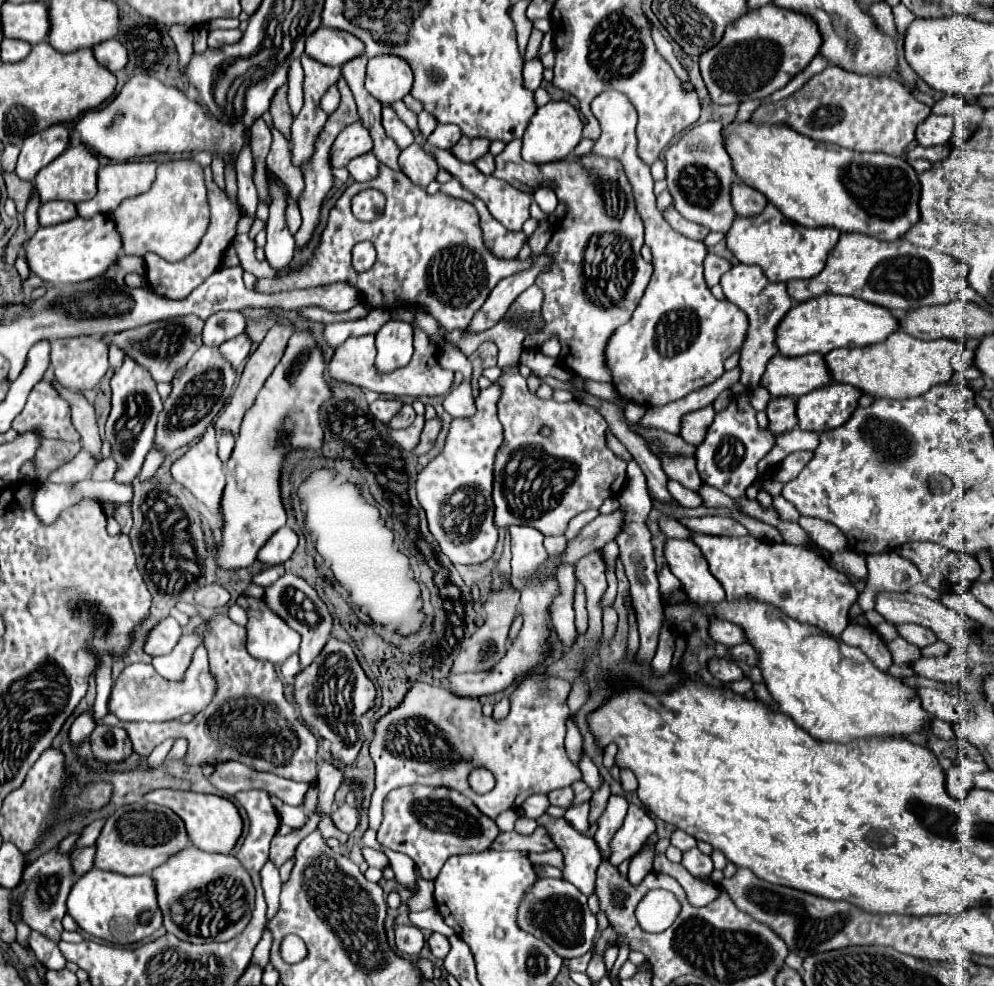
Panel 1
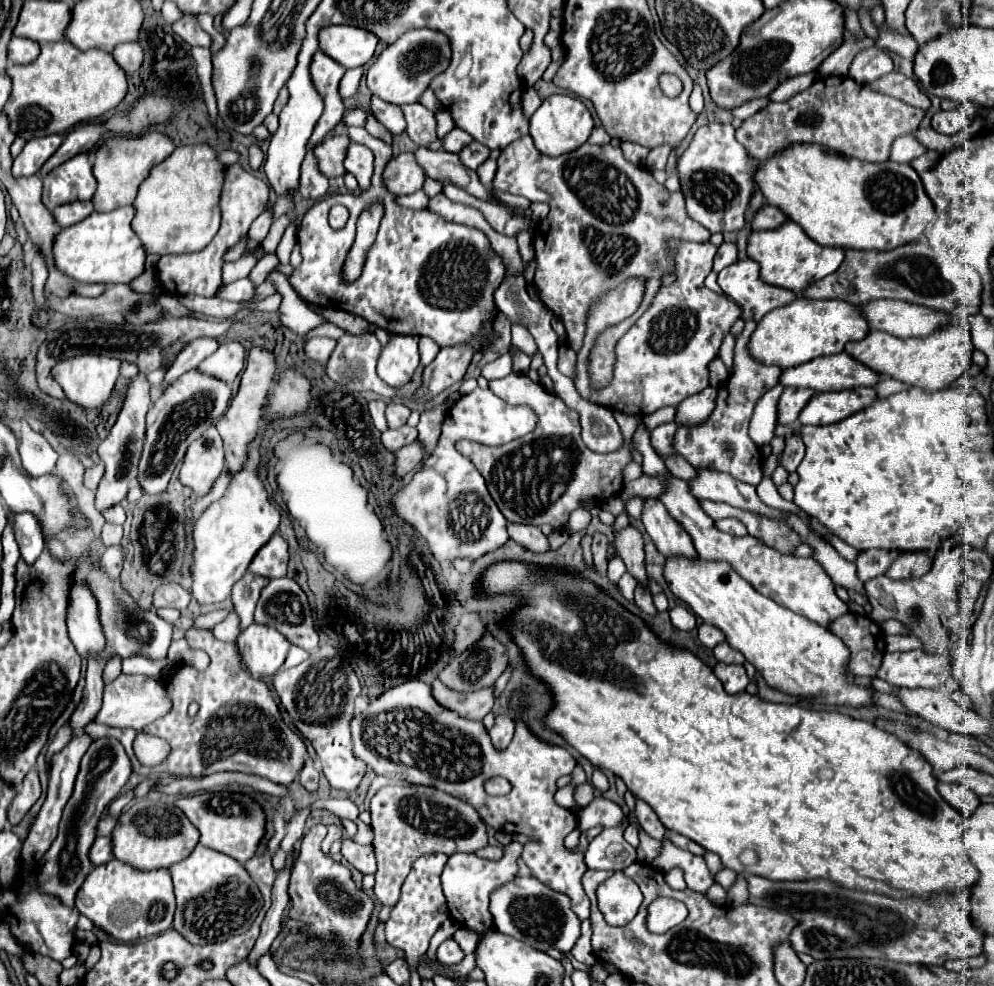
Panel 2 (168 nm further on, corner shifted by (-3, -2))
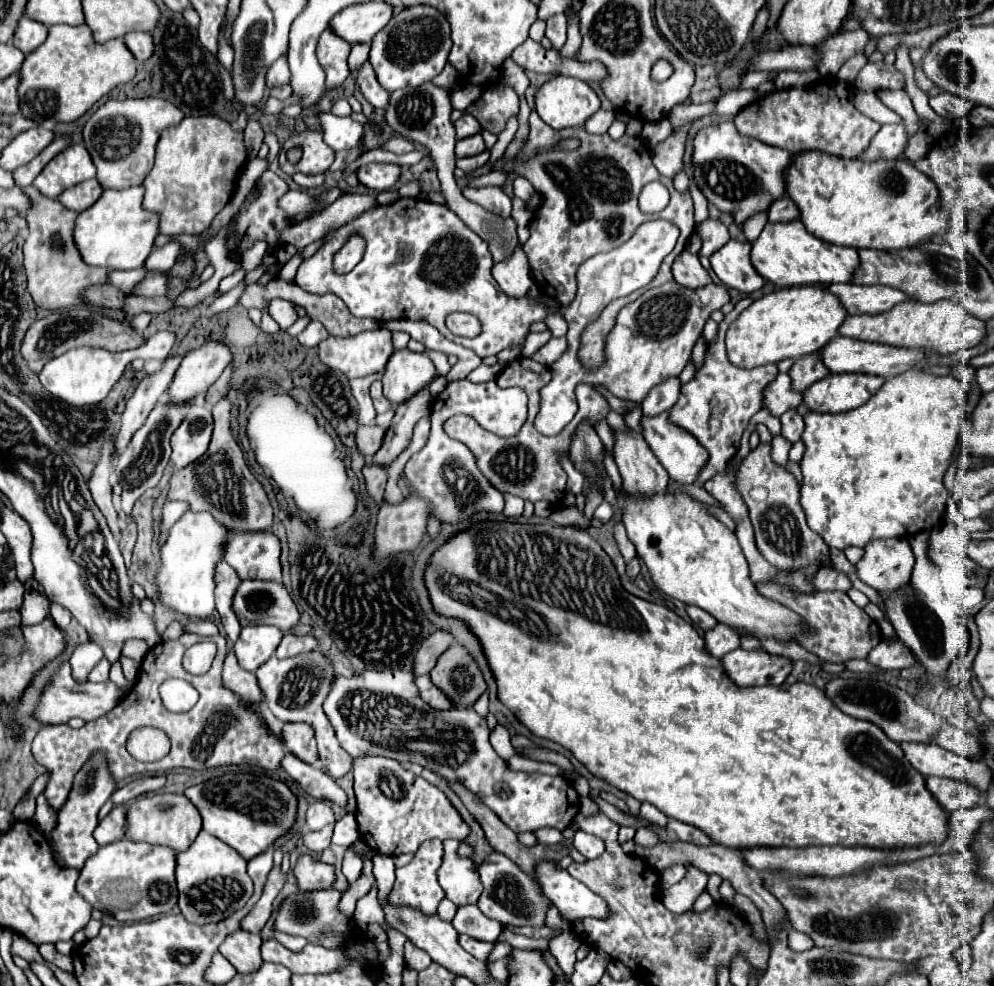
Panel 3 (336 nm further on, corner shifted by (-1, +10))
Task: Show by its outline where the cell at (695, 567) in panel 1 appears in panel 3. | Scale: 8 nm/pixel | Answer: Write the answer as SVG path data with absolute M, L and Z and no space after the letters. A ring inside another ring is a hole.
M614 431L614 435L614 461L626 489L630 489L630 493L658 493L658 489L666 489L670 477L646 445L644 437L634 431L630 431L630 435Z

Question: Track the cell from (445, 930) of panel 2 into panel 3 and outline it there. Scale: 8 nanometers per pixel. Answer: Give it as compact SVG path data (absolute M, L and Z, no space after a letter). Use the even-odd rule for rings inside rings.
M444 899L442 903L440 903L440 907L438 907L438 915L444 919L444 921L452 921L454 919L454 915L456 915L456 905L450 901L450 899Z

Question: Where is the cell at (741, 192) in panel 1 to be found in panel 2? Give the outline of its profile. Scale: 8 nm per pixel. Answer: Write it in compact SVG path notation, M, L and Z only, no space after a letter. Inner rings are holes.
M766 205L766 207L762 207L762 209L756 213L756 217L754 217L754 221L752 221L752 229L756 229L756 231L760 231L760 229L776 229L776 227L780 227L784 221L788 221L788 217L786 217L778 207Z

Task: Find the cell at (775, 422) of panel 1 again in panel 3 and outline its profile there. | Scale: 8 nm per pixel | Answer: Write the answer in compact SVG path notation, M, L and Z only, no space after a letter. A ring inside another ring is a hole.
M818 353L810 355L810 357L802 357L794 363L794 367L788 371L790 379L792 379L792 389L796 393L806 391L812 383L824 379L828 375L828 369L822 367L822 361L818 359Z

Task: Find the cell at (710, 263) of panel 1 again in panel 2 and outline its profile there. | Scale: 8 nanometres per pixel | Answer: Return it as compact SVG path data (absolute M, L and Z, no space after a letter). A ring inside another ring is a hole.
M722 243L722 245L718 247L716 257L714 257L714 271L720 273L724 267L736 263L736 261L738 261L736 253L738 253L738 251L736 251L736 245L734 245L734 243Z

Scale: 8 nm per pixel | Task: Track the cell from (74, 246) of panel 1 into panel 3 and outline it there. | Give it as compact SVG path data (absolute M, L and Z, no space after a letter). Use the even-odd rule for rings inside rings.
M130 187L122 191L108 189L86 211L82 211L74 225L74 243L88 265L108 269L138 269L154 247L158 235L158 215L142 209L142 187Z

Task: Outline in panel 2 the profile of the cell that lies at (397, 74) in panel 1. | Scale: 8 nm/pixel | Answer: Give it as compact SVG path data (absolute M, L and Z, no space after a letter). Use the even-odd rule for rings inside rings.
M412 29L404 35L400 35L392 45L388 45L374 65L368 69L368 89L378 95L380 99L394 103L394 105L404 105L404 103L416 103L422 93L428 89L430 81L444 73L446 67L450 65L452 59L452 49L450 41L444 33L434 31L434 29Z

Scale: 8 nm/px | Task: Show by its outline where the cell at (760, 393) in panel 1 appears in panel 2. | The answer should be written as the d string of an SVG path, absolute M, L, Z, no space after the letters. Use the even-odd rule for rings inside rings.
M776 385L764 397L756 403L754 415L750 419L750 439L756 441L758 447L768 445L774 437L774 429L778 425L778 399L782 395L784 387Z

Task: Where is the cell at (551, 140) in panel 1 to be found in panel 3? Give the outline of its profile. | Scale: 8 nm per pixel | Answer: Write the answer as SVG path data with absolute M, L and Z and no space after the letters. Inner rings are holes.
M554 77L546 81L534 97L536 113L552 129L582 127L600 109L598 95L580 79Z

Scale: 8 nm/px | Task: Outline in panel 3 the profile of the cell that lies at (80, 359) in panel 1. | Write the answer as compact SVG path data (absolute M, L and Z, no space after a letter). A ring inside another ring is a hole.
M78 347L78 349L70 349L64 355L56 357L54 361L46 363L46 367L40 373L40 383L44 385L44 389L48 389L54 397L68 401L70 405L82 407L82 405L92 405L92 403L100 403L110 389L114 387L114 383L120 379L120 375L124 373L126 365L130 361L134 361L140 355L142 349L134 349L134 351L108 351L108 349L90 349L90 347Z

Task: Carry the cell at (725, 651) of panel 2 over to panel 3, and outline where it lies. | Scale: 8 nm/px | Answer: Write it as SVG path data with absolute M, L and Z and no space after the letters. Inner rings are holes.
M718 623L714 629L710 629L706 635L704 635L704 643L706 643L706 649L714 655L714 657L724 657L726 653L734 651L740 647L740 637L726 625Z

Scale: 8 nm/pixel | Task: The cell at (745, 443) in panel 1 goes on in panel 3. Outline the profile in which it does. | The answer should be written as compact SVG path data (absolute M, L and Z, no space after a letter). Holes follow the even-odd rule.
M744 297L742 301L736 303L734 311L724 317L718 329L718 341L710 345L706 351L704 367L696 373L696 377L690 383L682 385L680 399L670 409L670 423L678 425L680 429L686 429L710 453L710 461L706 469L700 473L696 485L704 485L704 481L708 481L716 473L722 473L724 467L730 463L730 459L736 455L736 451L740 449L742 433L748 427L748 421L752 419L754 413L760 411L764 387L778 375L778 365L762 365L758 369L738 369L730 365L730 359L726 357L726 329L750 305L752 299Z

